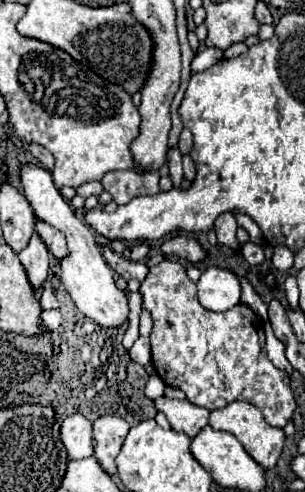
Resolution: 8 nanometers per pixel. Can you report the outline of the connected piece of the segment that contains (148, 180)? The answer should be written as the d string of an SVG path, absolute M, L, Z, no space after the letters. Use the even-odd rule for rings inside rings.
M130 169L130 171L110 171L104 175L104 179L100 183L114 197L114 201L118 205L126 205L134 197L156 195L160 191L158 179L160 179L158 171L140 173L140 171Z

